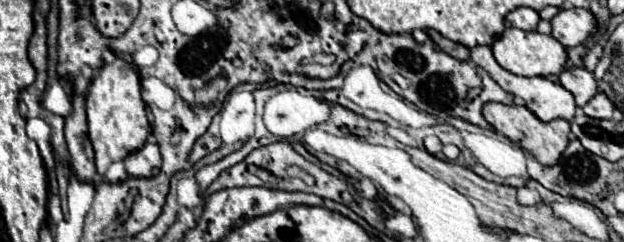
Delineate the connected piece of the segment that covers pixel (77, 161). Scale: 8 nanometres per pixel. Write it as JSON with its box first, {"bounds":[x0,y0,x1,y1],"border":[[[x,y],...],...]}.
{"bounds":[65,93,101,185],"border":[[[73,93],[73,115],[65,119],[65,139],[71,153],[71,165],[75,167],[79,179],[93,181],[95,185],[101,183],[95,171],[93,159],[93,145],[89,143],[87,123],[85,123],[85,95]]]}

